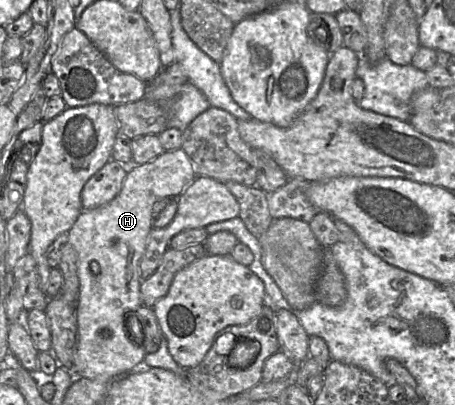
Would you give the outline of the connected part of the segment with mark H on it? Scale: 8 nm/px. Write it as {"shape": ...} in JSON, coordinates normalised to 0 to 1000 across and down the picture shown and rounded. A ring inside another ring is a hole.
{"shape":[[[400,365],[376,373],[360,373],[352,385],[347,385],[338,395],[314,407],[301,410],[290,422],[281,425],[262,479],[242,501],[229,509],[222,509],[204,519],[185,519],[171,536],[160,560],[147,575],[145,580],[147,598],[152,598],[163,610],[171,627],[171,667],[176,694],[174,731],[167,748],[169,862],[165,869],[165,894],[160,896],[158,916],[158,921],[167,931],[185,931],[211,938],[248,938],[292,914],[305,914],[314,904],[316,881],[323,872],[319,869],[312,854],[303,852],[288,837],[284,805],[297,793],[290,793],[286,798],[284,785],[290,783],[290,778],[295,778],[295,770],[301,763],[316,753],[310,726],[310,699],[314,691],[310,686],[308,672],[308,647],[319,625],[330,573],[336,565],[336,509],[347,494],[367,486],[391,489],[407,472],[407,467],[429,444],[431,437],[433,432],[426,422],[424,405],[413,383],[409,380],[409,375]]]}

